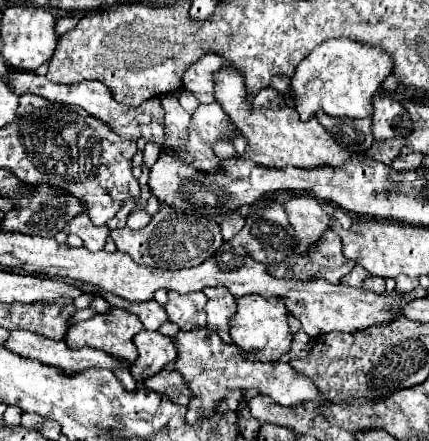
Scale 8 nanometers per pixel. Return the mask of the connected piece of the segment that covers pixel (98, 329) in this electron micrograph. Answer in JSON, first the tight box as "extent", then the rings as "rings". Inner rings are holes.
{"extent":[64,307,142,363],"rings":[[[112,307],[108,315],[96,315],[88,321],[78,321],[74,323],[68,333],[64,335],[64,343],[70,347],[70,349],[82,349],[82,347],[92,347],[92,349],[100,349],[120,361],[126,361],[126,363],[134,363],[134,359],[138,357],[138,351],[134,347],[134,335],[142,331],[142,323],[136,315],[124,311],[124,309],[116,309]]]}

